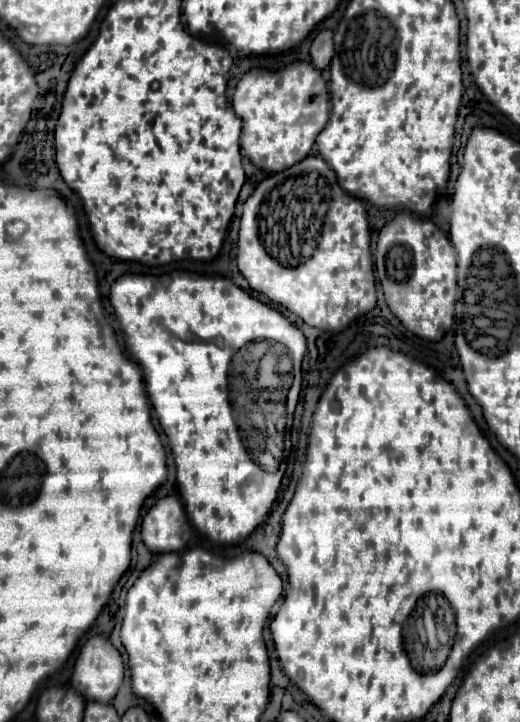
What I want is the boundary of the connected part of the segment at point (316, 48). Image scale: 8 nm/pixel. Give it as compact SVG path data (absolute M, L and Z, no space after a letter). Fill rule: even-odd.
M320 30L310 46L310 56L316 68L324 70L334 54L334 42L332 42L332 30Z

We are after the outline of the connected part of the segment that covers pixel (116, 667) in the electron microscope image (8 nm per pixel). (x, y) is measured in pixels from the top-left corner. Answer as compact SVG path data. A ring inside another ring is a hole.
M94 634L90 636L76 662L74 662L74 672L72 672L72 686L86 698L86 700L96 700L96 702L110 702L118 688L122 686L122 680L124 680L124 660L122 660L122 654L112 646L110 638L108 636L102 636L102 634Z

